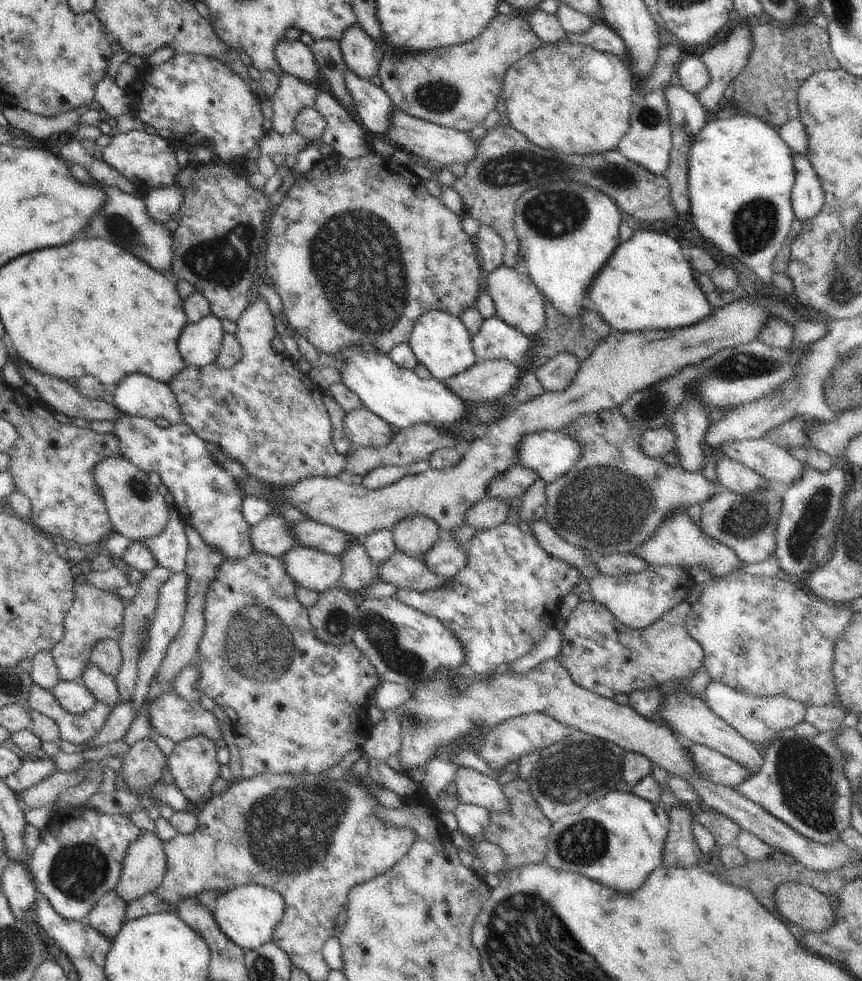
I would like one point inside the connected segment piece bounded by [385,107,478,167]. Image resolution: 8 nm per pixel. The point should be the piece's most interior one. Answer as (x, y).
(430, 140)

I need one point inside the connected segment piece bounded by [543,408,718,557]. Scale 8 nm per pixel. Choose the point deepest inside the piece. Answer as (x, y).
(613, 499)

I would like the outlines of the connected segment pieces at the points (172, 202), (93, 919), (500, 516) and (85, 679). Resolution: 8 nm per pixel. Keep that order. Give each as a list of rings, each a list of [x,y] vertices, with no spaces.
[[[179,177],[175,184],[165,189],[154,189],[144,196],[149,212],[149,217],[161,225],[168,224],[168,220],[177,212],[183,199],[181,185],[178,184]]]
[[[112,890],[102,896],[102,899],[88,914],[85,922],[91,928],[94,928],[98,934],[114,940],[126,922],[127,906],[126,902],[116,894],[115,890]]]
[[[486,496],[466,512],[464,525],[476,528],[478,531],[497,528],[504,522],[508,522],[508,511],[514,505],[513,501],[498,500],[498,498]]]
[[[91,663],[90,666],[86,666],[79,681],[93,692],[97,701],[104,702],[112,708],[120,702],[120,692],[115,678],[102,672],[98,666],[93,666]]]

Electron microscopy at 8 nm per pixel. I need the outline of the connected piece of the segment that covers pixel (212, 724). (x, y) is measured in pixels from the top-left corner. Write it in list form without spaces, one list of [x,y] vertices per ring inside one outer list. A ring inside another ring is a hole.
[[[173,690],[150,702],[150,724],[154,734],[163,735],[176,745],[196,736],[208,736],[216,742],[222,738],[220,724],[211,711],[204,711],[186,700]]]

